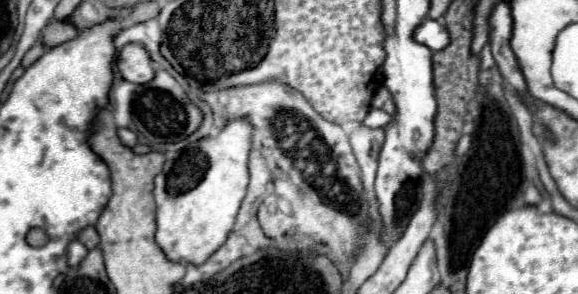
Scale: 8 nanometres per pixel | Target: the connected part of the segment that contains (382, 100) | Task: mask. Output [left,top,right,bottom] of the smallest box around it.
[371,87,395,115]

